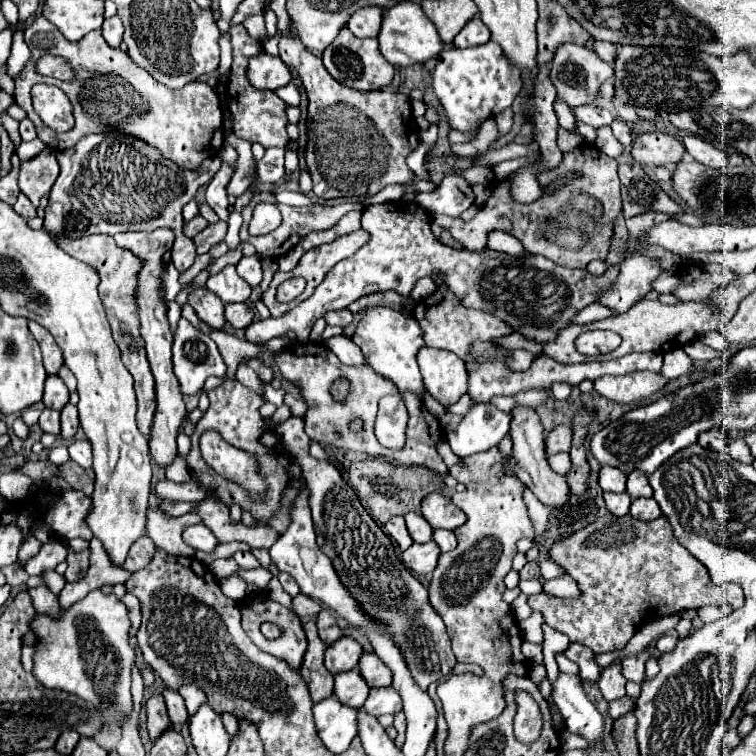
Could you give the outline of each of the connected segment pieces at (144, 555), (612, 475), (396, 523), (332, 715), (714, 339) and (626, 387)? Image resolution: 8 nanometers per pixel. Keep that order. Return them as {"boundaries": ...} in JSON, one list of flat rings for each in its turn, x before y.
{"boundaries":[[[135,541,133,547,129,549,129,555,125,559,125,563,121,565,121,569,133,573,141,567,145,567,145,563,149,563,151,555,153,555,153,541]],[[603,465,601,471,599,471,599,487,603,491,623,493,625,491,625,481,627,481,627,475,623,471,619,471,617,467]],[[393,517,393,519,389,519,389,521,385,523,385,529,387,529,389,537,393,537,393,539,397,541,397,545,399,545,401,551,405,551,405,549,413,543,413,539,409,537,409,531,407,531,407,527,405,527,405,519,403,519,403,517]],[[327,697,313,705,313,719,323,745,331,753,347,751,357,735,357,709,343,707,335,697]],[[713,331,707,332,704,335,701,337,701,340,705,345,718,351,726,351,728,349,729,343,720,333]],[[635,371,623,377,601,377,595,381,595,391,617,403,633,403,665,389,671,381,673,379,667,379,661,373]]]}

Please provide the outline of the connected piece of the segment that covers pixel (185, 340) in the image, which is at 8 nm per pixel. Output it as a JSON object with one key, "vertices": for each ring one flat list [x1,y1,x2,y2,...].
{"vertices":[[179,319,177,331,175,331,175,341,173,341,173,371,179,379,181,393,195,395,203,389,207,377,211,377,211,375,225,377,227,367,221,359,221,353,219,353,215,341,211,341,209,335,203,335,199,329,195,329,187,319]]}

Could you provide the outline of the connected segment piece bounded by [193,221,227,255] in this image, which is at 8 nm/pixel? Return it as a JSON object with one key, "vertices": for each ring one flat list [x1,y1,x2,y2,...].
{"vertices":[[219,221,215,225,209,225,207,229,203,229,193,241,195,241,195,247,197,247,197,253,207,253,215,243,221,243,225,239,225,233,227,233,227,223]]}

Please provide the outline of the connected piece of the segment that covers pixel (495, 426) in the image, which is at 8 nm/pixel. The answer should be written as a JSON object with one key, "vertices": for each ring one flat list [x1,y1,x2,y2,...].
{"vertices":[[477,403,459,423,455,435,449,437,451,449,457,457,469,457,473,453,489,451,507,433,513,413,501,411,493,403]]}

